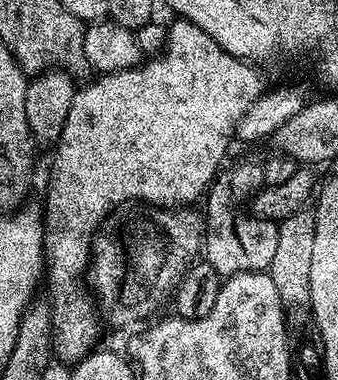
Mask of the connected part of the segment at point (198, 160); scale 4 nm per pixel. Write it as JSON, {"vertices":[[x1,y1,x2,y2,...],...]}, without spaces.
{"vertices":[[173,20,177,22,169,22,168,23,168,34,166,36,166,46,165,49,161,51,156,57,150,57,148,60,142,61,140,64,132,66,131,68,127,68,126,70,116,70,115,72,111,72,110,74,101,74,97,76,97,79,94,82,89,82,85,87,78,89,76,93,74,93,73,99,71,100,71,112,67,112,67,124,63,124,63,132,61,133,61,137,57,139,55,143,55,149,57,151,53,154,53,171,49,174,49,187,45,190,45,202,43,201,43,221,45,223,45,241,43,243,43,266,47,271,47,278,49,274,49,294,48,297,51,299,51,313,53,315,53,344,51,347,52,353,54,355,57,354,62,358,63,361,69,362,68,364,76,364,81,361,82,358,86,358,88,354,92,354,95,347,98,345,97,342,97,333,100,332,102,323,99,321,99,310,96,305,92,301,89,302,87,299,81,295,81,286,83,290,83,279,86,277,87,271,89,269,89,259,91,257,91,243,93,237,97,234,98,228,101,226,101,223,105,221,105,218,108,214,112,214,114,210,119,206,124,206,126,204,148,204,151,206,163,206,166,208,185,208,190,204,193,204,193,201,196,200,197,197,204,195,206,191,208,191,209,187,213,184,213,179,217,177,219,171,222,169,223,163,226,161,225,153,229,150,229,141,234,141,237,125,239,124,239,120,243,120,243,116,247,112,247,108,251,108,251,104,255,100,259,100,262,94,265,93,267,89,267,83,261,79,261,74,256,65,254,63,244,59,244,58,236,58,235,56,231,56,228,54,223,48,219,48,219,44,215,44,215,40,211,40,211,36,207,36,207,32,203,32,203,28,199,28,195,24,191,24,190,22,186,22,184,20]]}

